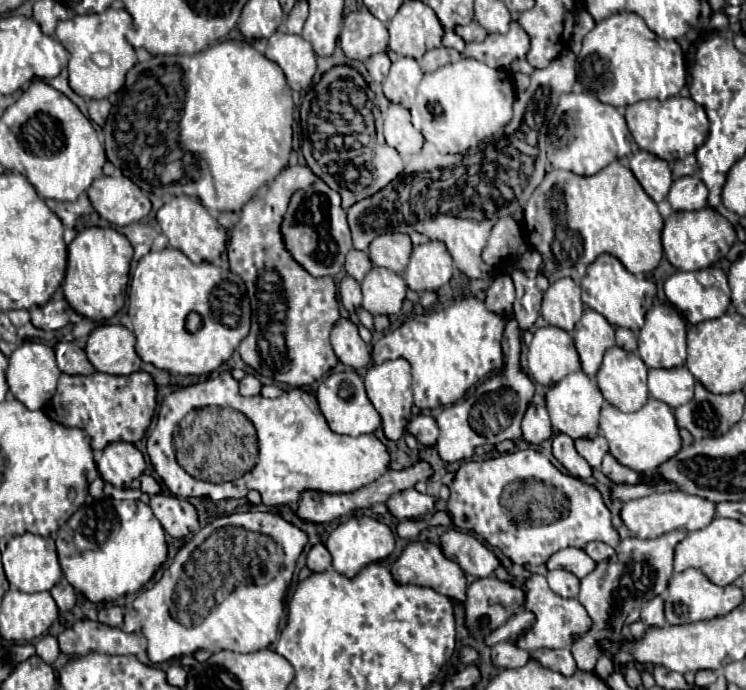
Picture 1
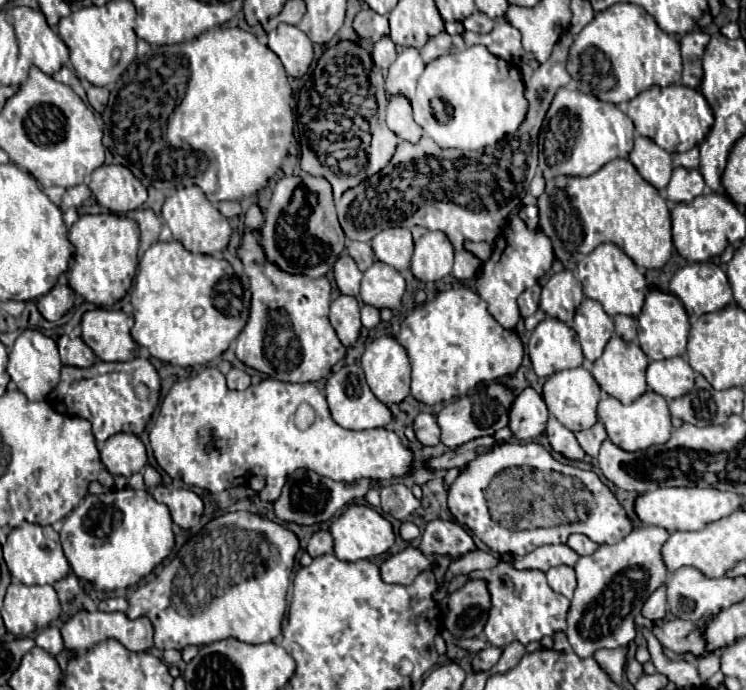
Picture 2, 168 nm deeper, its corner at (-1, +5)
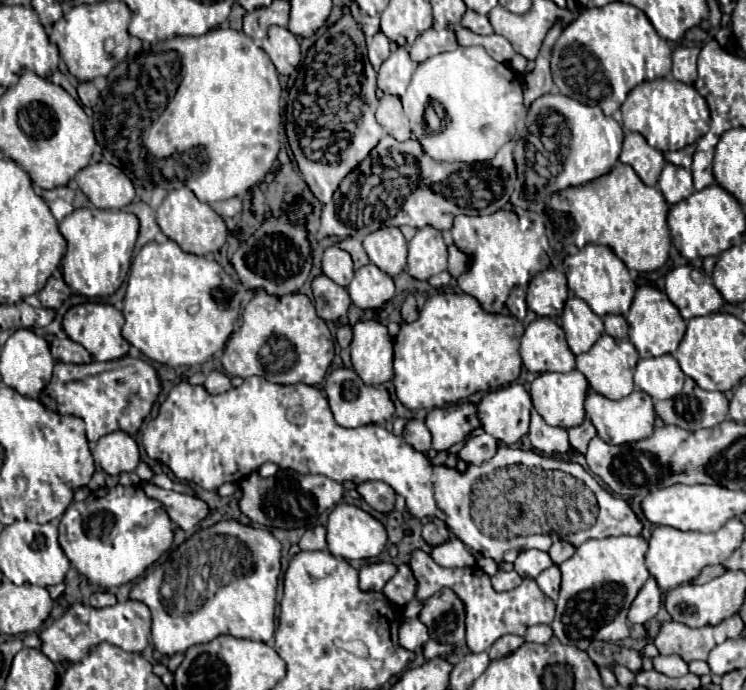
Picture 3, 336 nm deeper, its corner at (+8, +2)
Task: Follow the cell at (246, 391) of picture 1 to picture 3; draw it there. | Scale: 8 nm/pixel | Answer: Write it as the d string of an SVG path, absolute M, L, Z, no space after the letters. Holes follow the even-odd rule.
M210 372L206 382L204 382L204 388L210 392L210 394L222 394L222 392L228 392L232 386L230 386L230 378L222 372Z

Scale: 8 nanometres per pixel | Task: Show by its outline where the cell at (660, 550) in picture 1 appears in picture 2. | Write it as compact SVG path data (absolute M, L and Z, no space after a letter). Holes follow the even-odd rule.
M635 527L623 541L601 545L593 555L577 561L577 589L571 599L565 635L581 659L593 657L599 649L625 647L635 639L635 615L647 597L667 581L661 555L667 537L669 531L663 527Z

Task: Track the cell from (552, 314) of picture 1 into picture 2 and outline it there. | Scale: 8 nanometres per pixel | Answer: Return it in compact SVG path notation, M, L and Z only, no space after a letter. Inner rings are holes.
M571 271L555 273L541 291L539 307L549 315L567 325L573 323L575 309L581 305L583 291L579 281L573 277Z

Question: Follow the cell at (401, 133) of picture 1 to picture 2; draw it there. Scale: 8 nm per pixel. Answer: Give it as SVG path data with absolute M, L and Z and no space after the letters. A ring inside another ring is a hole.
M391 97L387 105L387 127L403 141L417 143L423 129L415 123L411 105L405 97Z

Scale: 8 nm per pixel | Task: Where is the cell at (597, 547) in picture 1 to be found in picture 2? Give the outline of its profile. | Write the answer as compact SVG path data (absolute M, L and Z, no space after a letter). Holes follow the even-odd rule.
M571 535L567 545L573 551L577 551L579 555L591 555L591 553L595 553L599 549L599 545L595 541L591 541L587 535Z

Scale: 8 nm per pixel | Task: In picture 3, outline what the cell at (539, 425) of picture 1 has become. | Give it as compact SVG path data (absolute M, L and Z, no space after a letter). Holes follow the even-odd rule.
M510 384L488 392L478 402L478 420L482 420L484 432L510 446L528 434L530 410L532 400L524 386Z

